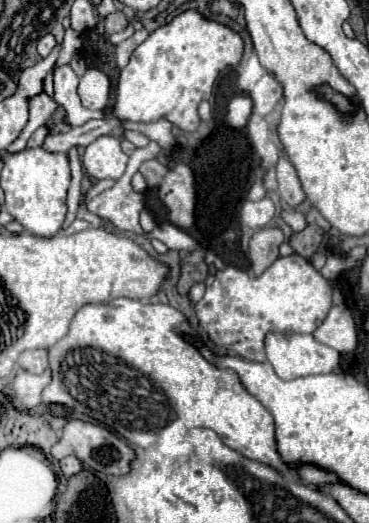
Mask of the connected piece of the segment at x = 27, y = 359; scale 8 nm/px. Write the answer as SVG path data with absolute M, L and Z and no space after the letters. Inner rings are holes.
M34 349L34 351L24 351L18 357L18 365L30 373L44 373L48 367L48 353L44 349Z

